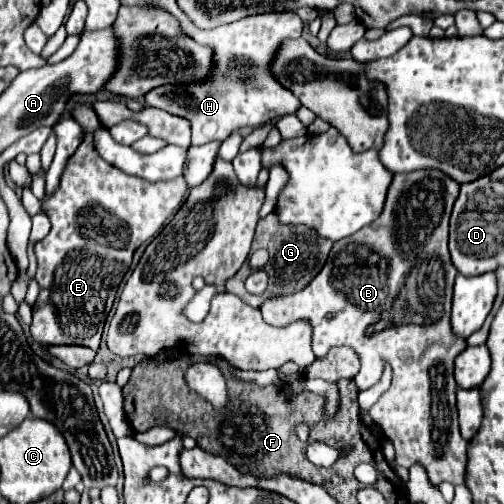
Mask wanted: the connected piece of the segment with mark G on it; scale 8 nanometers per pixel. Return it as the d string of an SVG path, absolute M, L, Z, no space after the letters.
M268 214L266 218L262 218L258 222L258 228L256 228L256 236L254 236L254 244L256 246L262 246L270 252L270 260L268 264L264 266L264 270L268 272L270 280L268 280L268 288L264 294L260 296L254 296L254 294L248 294L246 288L238 288L238 284L226 284L228 292L240 296L244 302L248 302L250 306L260 306L264 298L268 296L284 296L284 294L294 294L296 288L304 288L320 270L322 266L326 264L326 258L328 258L328 252L332 248L332 242L326 240L326 238L320 238L312 228L306 228L306 226L288 226L288 224L282 224L278 220L278 216Z

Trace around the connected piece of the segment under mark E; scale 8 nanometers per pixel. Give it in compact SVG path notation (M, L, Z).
M77 104L72 118L82 124L86 136L70 156L58 190L44 206L52 230L34 246L40 296L32 306L34 320L30 334L44 346L76 344L98 350L106 316L112 308L118 284L132 264L134 250L164 228L166 220L184 202L188 184L182 176L152 184L144 178L124 174L102 160L94 148L94 132L102 125L93 105Z

